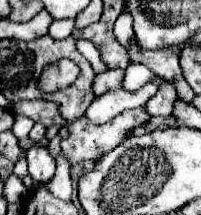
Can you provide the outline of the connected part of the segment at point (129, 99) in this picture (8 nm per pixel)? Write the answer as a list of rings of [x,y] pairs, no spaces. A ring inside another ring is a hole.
[[[155,81],[143,85],[139,91],[135,93],[129,93],[129,91],[123,91],[123,89],[117,89],[117,91],[107,91],[103,93],[101,97],[97,97],[91,107],[87,109],[87,117],[91,123],[95,125],[101,125],[101,123],[107,123],[109,119],[113,119],[115,115],[127,111],[127,109],[133,109],[133,107],[141,107],[145,105],[153,95],[157,93],[157,85]]]

